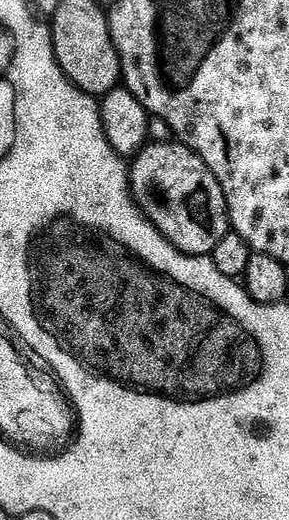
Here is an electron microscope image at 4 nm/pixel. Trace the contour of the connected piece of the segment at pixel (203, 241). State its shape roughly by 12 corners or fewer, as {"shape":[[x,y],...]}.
{"shape":[[178,142],[148,143],[129,187],[186,256],[232,231],[209,166]]}

